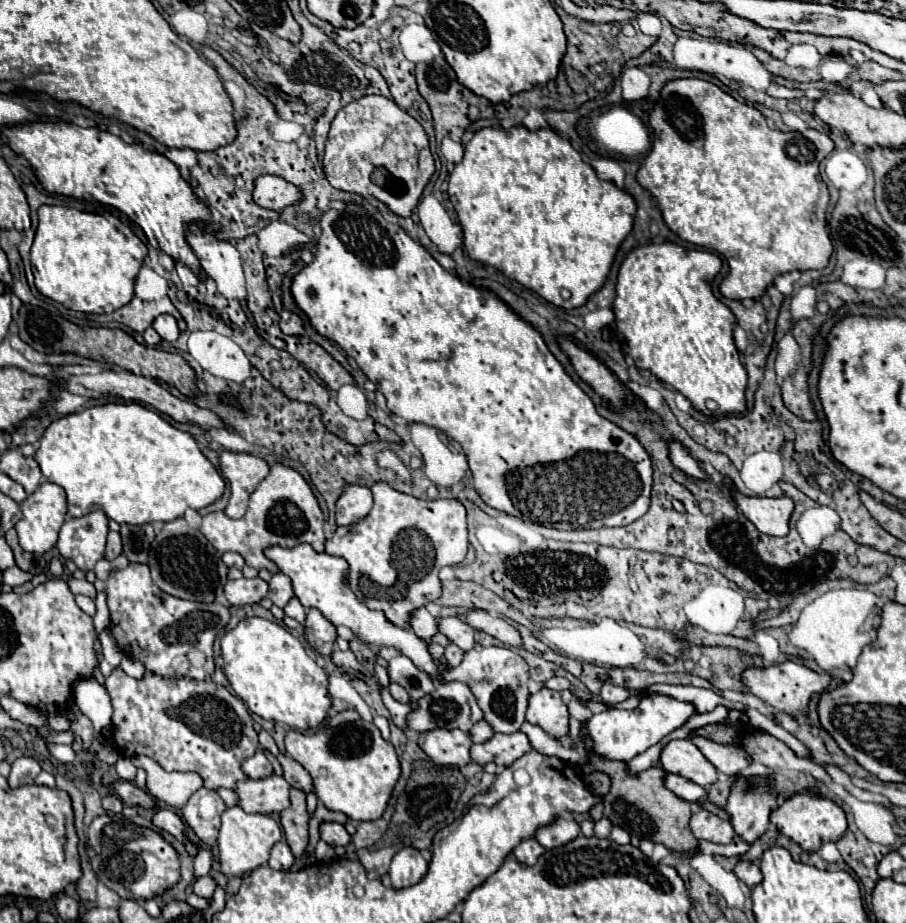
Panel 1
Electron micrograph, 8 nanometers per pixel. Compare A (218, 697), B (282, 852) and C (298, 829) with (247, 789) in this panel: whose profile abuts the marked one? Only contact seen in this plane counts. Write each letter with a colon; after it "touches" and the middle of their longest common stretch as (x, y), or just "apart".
A: touches (238, 780)
B: apart
C: touches (288, 805)

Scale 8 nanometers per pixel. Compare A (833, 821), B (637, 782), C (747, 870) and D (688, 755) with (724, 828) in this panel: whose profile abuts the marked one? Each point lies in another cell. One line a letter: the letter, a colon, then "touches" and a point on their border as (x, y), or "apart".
A: apart
B: touches (690, 829)
C: apart
D: apart

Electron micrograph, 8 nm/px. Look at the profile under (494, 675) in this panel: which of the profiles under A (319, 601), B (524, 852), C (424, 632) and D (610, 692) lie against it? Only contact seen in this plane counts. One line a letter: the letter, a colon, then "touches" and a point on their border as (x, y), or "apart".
A: touches (445, 672)
B: apart
C: apart
D: apart

